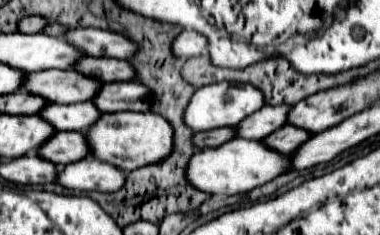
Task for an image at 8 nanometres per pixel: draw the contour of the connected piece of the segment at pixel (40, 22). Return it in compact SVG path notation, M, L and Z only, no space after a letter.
M24 16L18 22L18 30L26 32L26 34L34 34L34 32L40 32L44 28L44 24L46 24L46 20L40 16Z

